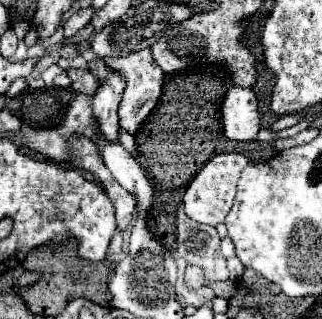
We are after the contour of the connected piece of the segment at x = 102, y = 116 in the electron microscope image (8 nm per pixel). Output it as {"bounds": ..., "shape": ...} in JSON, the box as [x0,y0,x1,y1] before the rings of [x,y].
{"bounds":[88,58,122,142],"shape":[[[100,58],[88,62],[90,72],[94,72],[96,76],[100,76],[102,86],[98,88],[96,96],[94,96],[94,118],[100,126],[102,138],[106,142],[118,142],[118,100],[122,98],[122,78],[118,78],[118,74],[110,72],[106,68],[106,64],[102,64]]]}

